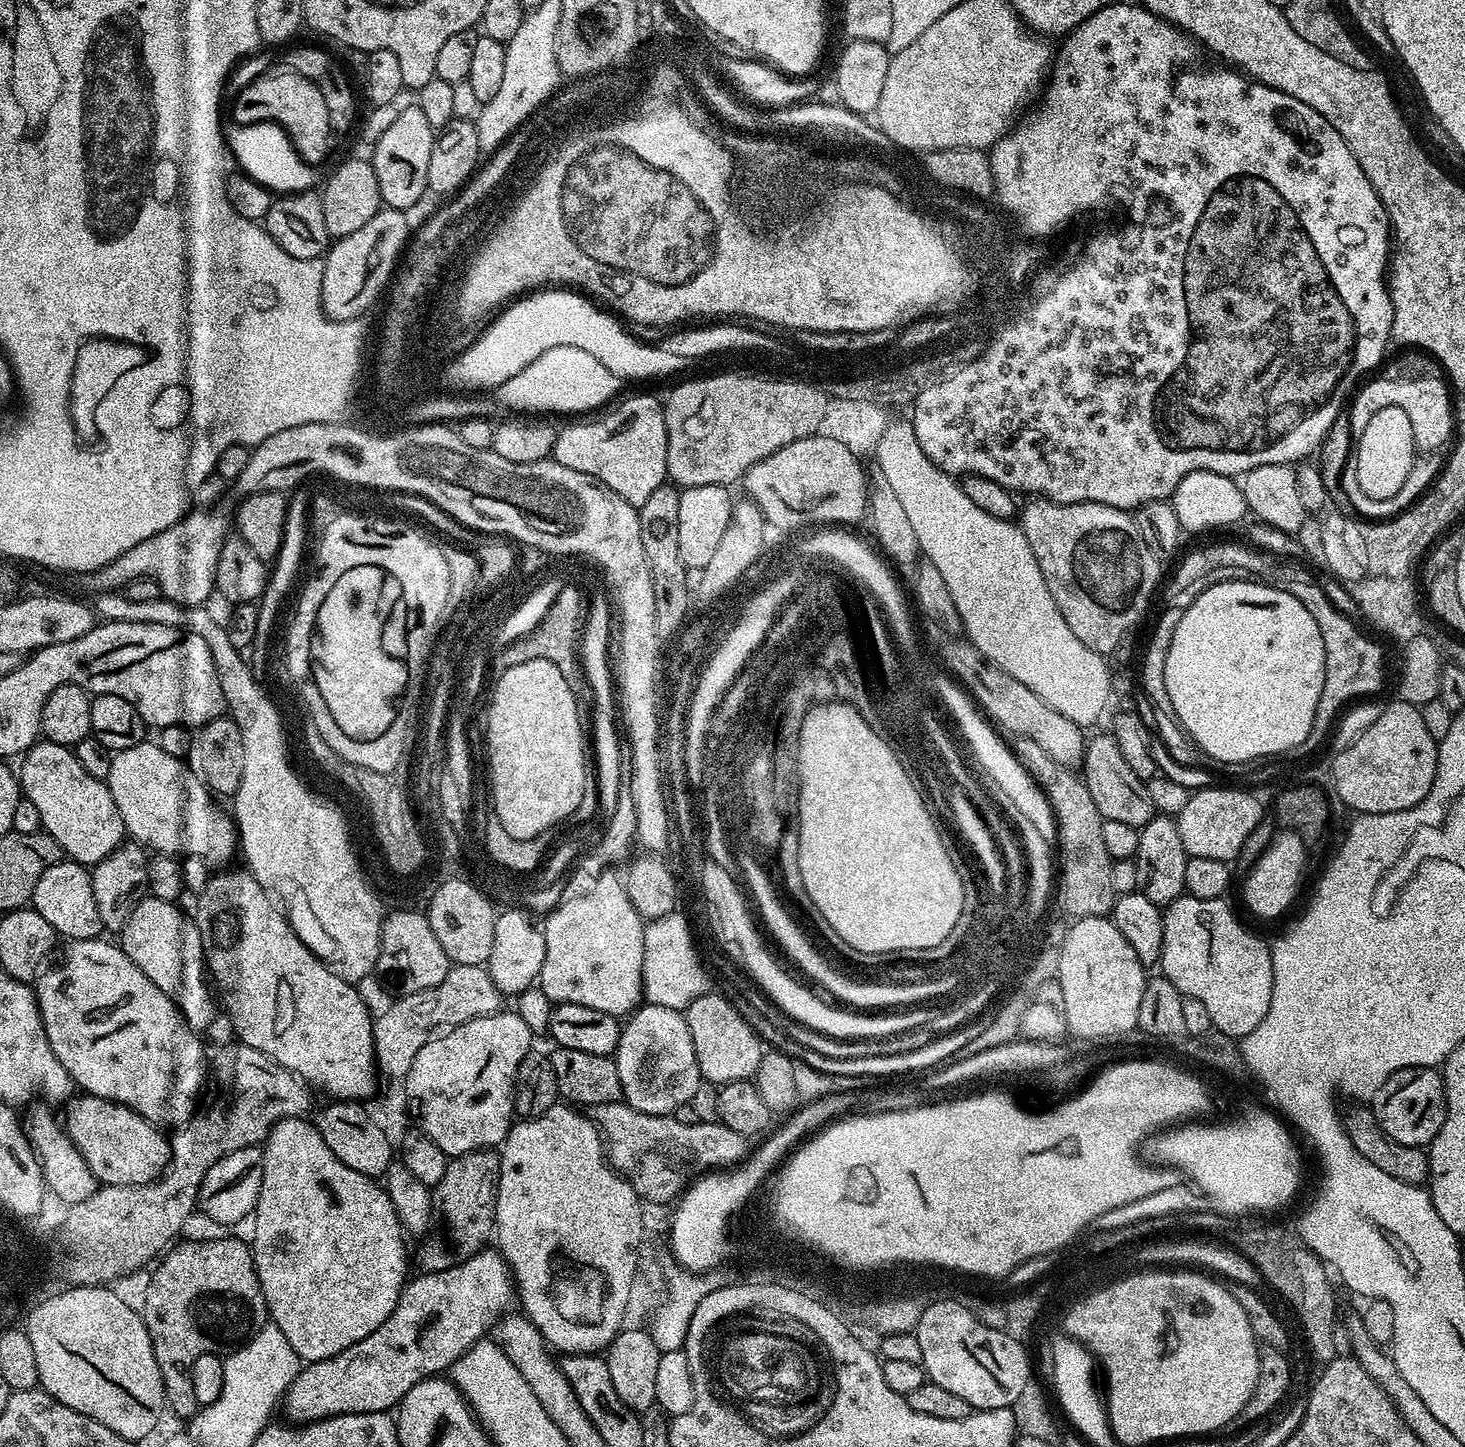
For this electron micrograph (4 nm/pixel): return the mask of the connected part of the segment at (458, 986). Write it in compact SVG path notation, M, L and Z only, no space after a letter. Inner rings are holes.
M452 964L446 978L430 990L418 990L409 996L393 999L390 1011L375 1017L372 1026L374 1064L381 1073L403 1078L407 1076L414 1058L426 1042L450 1034L458 1026L474 1018L493 1016L501 1011L502 993L490 978L487 967Z

